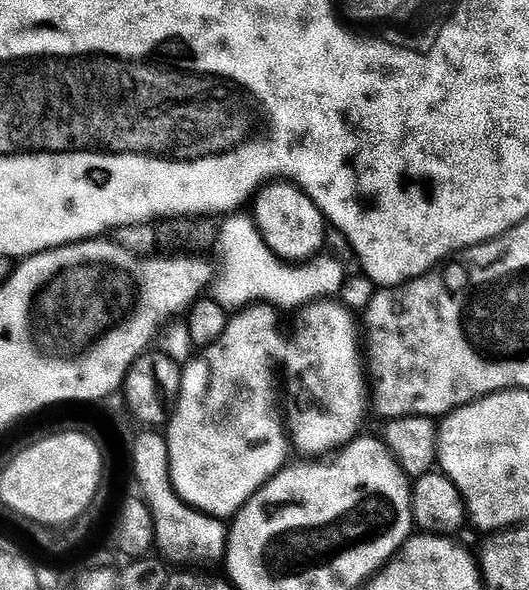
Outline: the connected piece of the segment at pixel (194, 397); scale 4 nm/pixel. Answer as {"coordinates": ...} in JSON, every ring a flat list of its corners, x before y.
{"coordinates":[[267,303,248,305,245,309,239,309,231,316,228,327,224,327,224,335,216,339,208,348,201,350,182,369,182,390,178,396,178,404,170,415,170,420,164,429,164,436,167,441,168,455,170,456,171,483,179,496,194,509,205,513,209,517,219,519,230,519,237,514,253,497,255,497,267,483,274,478,287,464,286,456,292,453,292,445,288,440,288,425,284,420,284,409,278,402,278,377,280,381,280,365,278,369,278,357,288,353,288,337,282,334,282,321,279,310]]}

